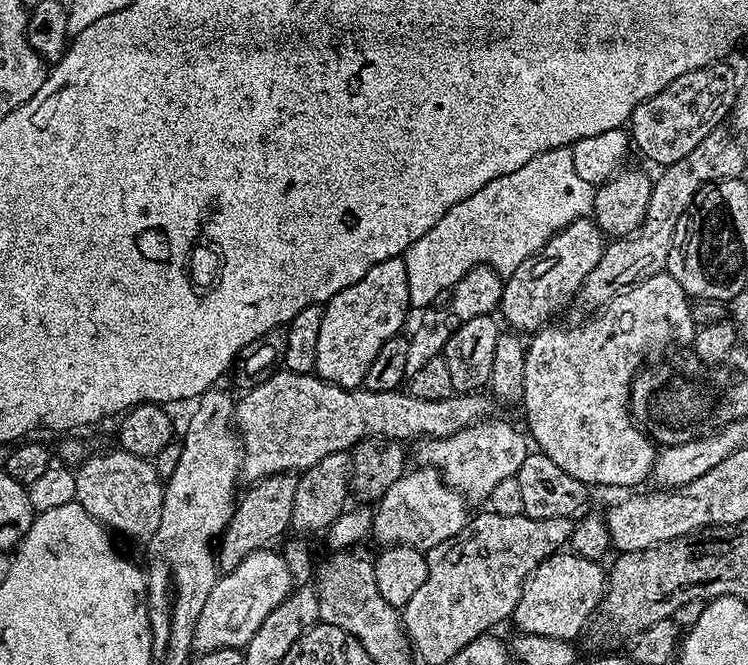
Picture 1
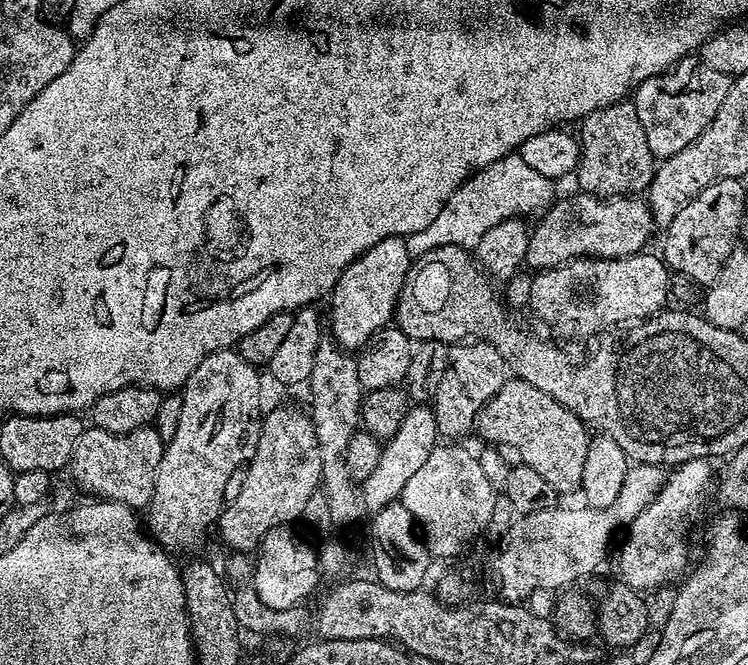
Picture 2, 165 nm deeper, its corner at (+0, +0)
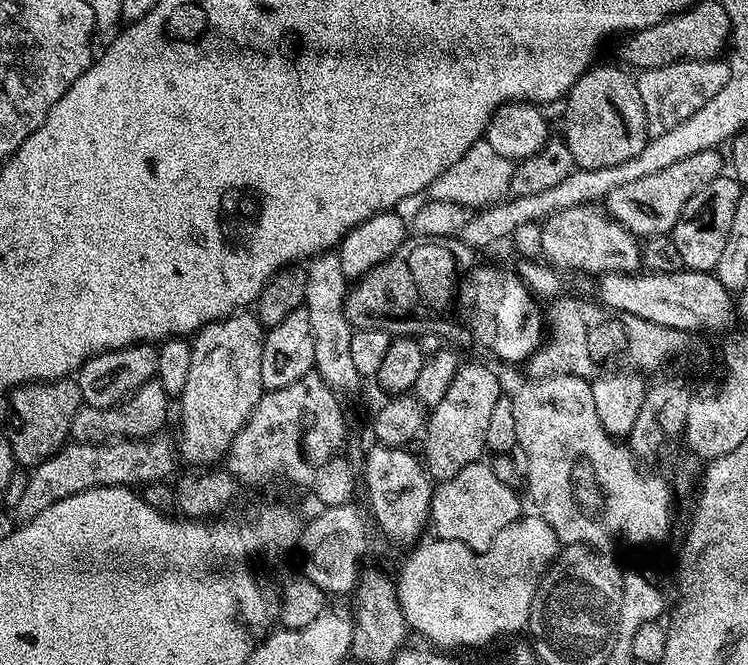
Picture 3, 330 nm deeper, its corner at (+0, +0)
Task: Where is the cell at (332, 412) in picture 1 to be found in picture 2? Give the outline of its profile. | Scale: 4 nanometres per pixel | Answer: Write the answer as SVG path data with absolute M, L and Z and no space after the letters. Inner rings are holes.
M515 378L505 379L498 394L494 394L494 398L490 398L476 416L474 432L489 445L514 446L521 454L523 463L538 470L538 474L542 474L542 478L546 478L546 482L550 482L550 486L554 486L554 490L558 494L572 491L575 493L579 489L582 482L582 462L586 462L586 450L590 439L589 429L569 408L562 406L562 402L558 402L554 398L550 398L550 394L530 386L530 382Z

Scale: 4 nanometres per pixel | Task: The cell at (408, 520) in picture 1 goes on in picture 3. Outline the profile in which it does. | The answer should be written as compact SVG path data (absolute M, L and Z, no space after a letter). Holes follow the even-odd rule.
M484 462L468 464L454 478L441 480L432 494L431 527L436 527L435 535L442 540L462 542L467 548L484 552L522 514L517 489L501 482L491 466Z

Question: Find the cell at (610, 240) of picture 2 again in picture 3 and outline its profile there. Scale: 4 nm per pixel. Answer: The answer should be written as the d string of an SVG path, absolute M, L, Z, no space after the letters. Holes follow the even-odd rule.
M707 148L698 154L690 154L690 158L682 158L682 162L674 162L674 166L666 166L666 170L658 170L658 174L646 174L646 178L637 178L627 186L618 186L618 190L610 190L610 194L604 197L603 207L613 220L617 220L627 232L637 238L667 236L678 222L686 202L690 202L690 198L694 198L698 190L702 190L725 171L726 160L723 155L720 157L720 154L719 151Z

